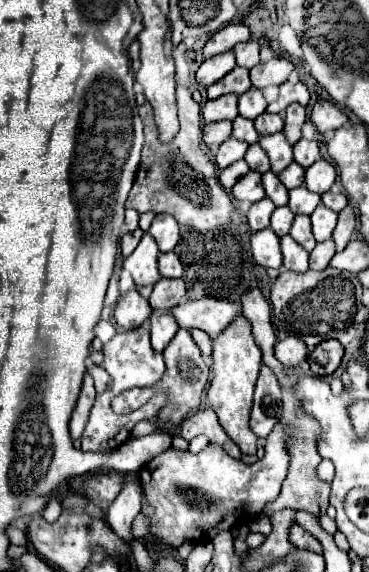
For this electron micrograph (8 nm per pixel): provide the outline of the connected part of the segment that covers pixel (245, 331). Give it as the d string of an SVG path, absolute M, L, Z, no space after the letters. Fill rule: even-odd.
M237 316L237 320L213 340L213 380L207 390L207 404L215 410L219 422L223 424L223 430L227 432L229 438L235 440L243 454L257 452L257 436L249 428L249 414L259 368L261 350L253 340L251 324L243 316Z

